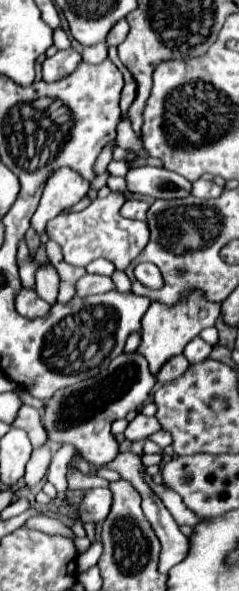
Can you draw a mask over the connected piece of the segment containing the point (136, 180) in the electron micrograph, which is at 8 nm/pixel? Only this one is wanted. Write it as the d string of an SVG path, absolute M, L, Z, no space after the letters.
M154 166L130 168L126 174L126 184L130 192L138 192L156 200L186 198L192 190L192 184L186 178L172 174L166 168L154 168Z

